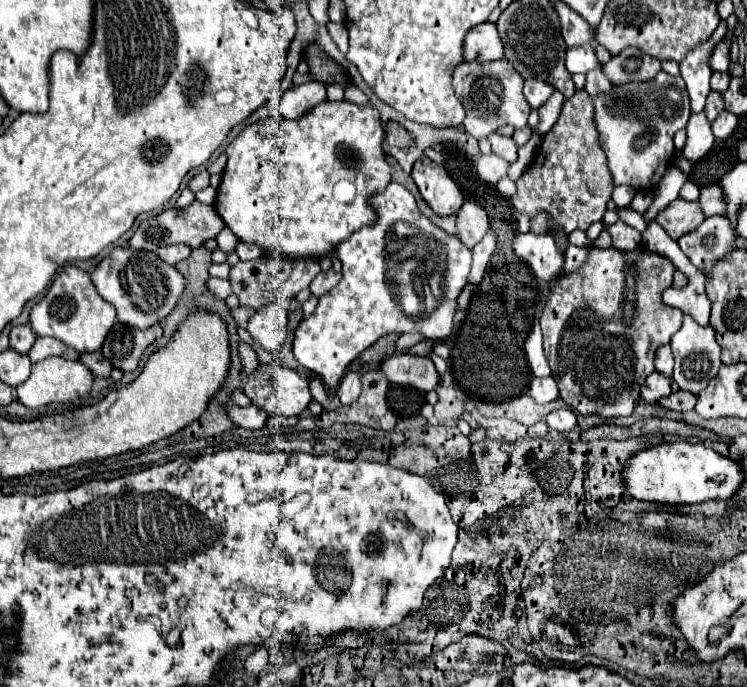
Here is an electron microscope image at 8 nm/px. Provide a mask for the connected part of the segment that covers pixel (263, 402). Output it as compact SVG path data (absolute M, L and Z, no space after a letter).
M275 360L269 364L259 364L259 368L247 376L243 392L247 398L259 406L267 414L281 414L281 416L299 416L303 410L307 410L311 402L311 392L309 392L309 380L299 376L295 370L279 366Z

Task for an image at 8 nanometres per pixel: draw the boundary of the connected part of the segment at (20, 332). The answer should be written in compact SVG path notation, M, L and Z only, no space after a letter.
M25 324L25 326L13 326L9 338L11 338L11 348L13 348L15 352L27 354L29 348L35 344L37 334L33 332L33 328L31 328L29 324Z

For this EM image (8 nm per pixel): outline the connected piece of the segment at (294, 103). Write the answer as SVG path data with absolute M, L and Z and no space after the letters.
M307 82L297 88L291 88L285 92L281 100L281 114L285 118L301 118L305 112L315 108L317 104L327 100L327 90L325 84L321 82Z

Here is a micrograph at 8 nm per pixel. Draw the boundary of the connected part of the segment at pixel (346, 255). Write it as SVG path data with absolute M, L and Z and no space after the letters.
M391 182L385 190L377 192L371 200L371 208L377 212L377 220L373 224L365 224L365 228L353 232L349 240L343 240L337 246L337 256L343 262L343 278L341 282L319 298L317 308L311 316L305 316L295 328L293 338L293 354L301 366L315 372L323 378L327 388L333 392L345 374L347 366L371 344L375 344L381 336L389 332L411 332L423 330L429 340L445 340L453 332L453 316L455 316L455 300L461 288L467 284L471 252L461 246L449 262L443 282L443 298L439 306L431 312L425 312L420 318L405 316L401 306L391 298L389 288L385 284L385 238L393 222L409 222L413 224L419 218L419 208L415 198L401 184Z

